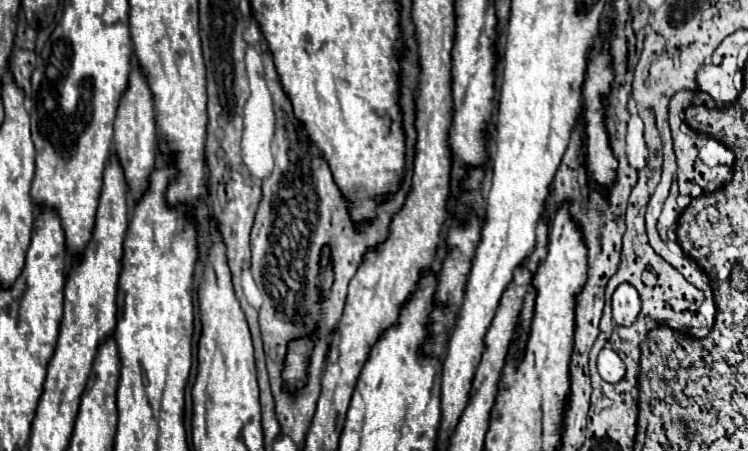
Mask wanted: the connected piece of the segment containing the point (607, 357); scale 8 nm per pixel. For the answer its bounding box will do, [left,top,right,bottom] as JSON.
[597,348,625,384]

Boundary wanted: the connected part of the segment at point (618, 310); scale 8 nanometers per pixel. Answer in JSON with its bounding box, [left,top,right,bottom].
[613,284,641,326]

